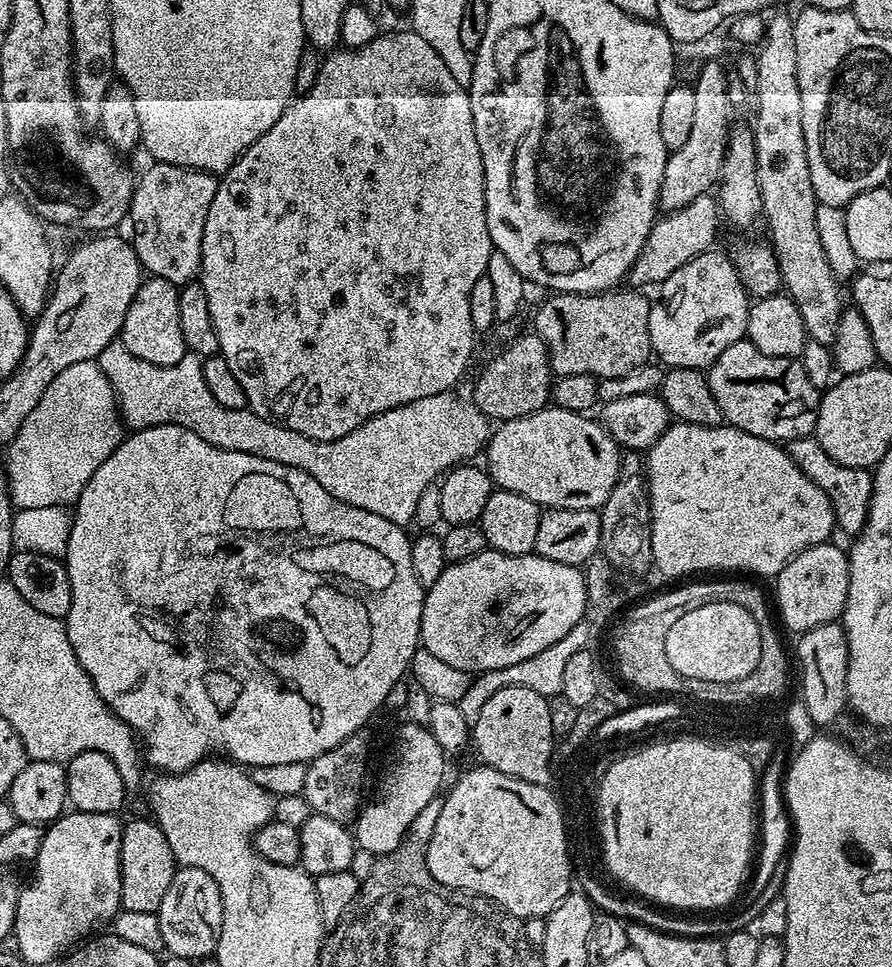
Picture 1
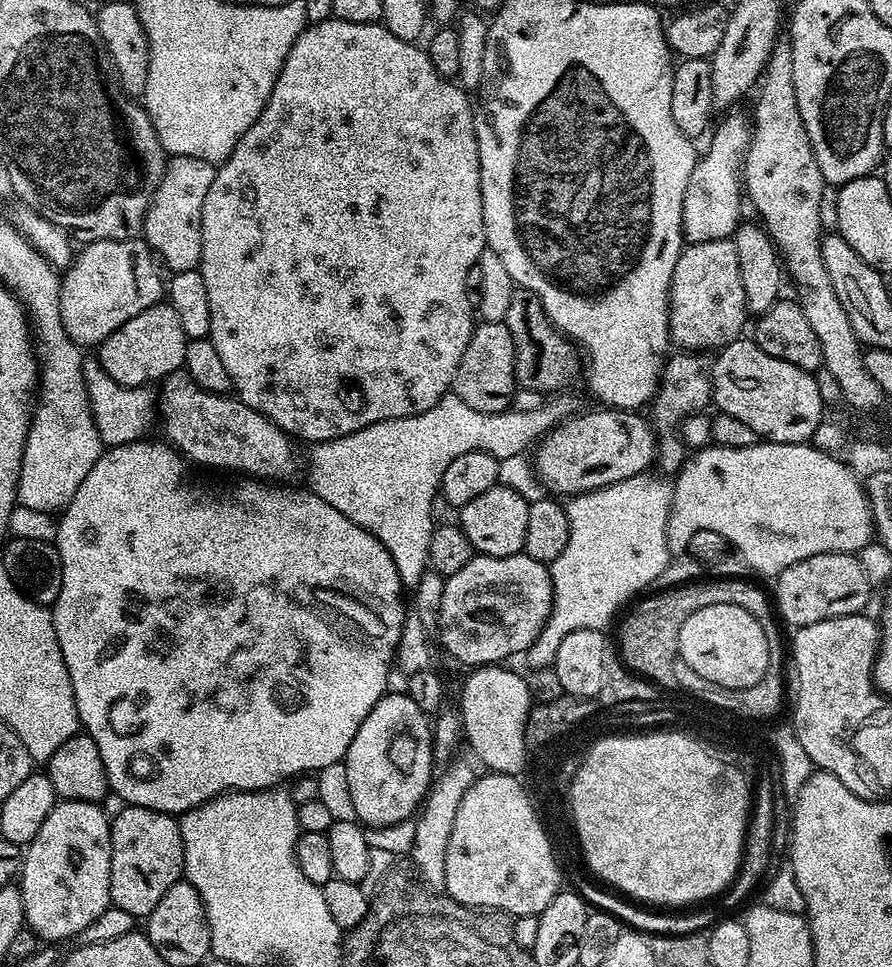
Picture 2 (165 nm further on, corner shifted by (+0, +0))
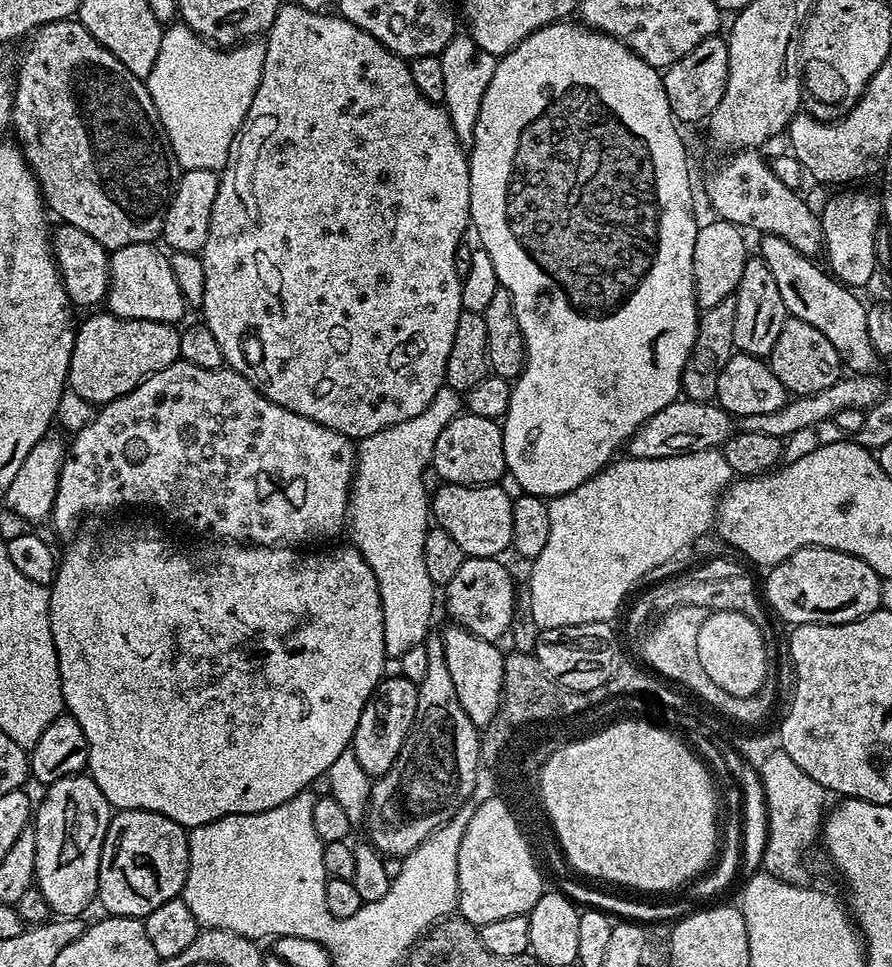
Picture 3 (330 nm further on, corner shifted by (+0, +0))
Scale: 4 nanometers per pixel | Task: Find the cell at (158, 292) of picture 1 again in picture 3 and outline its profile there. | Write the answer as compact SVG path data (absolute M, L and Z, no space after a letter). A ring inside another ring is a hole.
M96 310L85 316L88 317L79 321L76 330L74 350L70 354L67 387L78 394L78 398L86 398L86 402L94 406L103 406L111 400L130 394L130 390L134 390L146 377L152 376L158 370L166 370L166 366L180 359L180 332L171 324L118 318L107 310Z

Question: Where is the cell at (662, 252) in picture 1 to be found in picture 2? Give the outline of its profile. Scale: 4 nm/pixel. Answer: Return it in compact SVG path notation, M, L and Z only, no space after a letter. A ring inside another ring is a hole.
M728 116L720 125L715 125L711 133L712 141L708 149L703 149L697 159L694 170L690 174L690 182L686 182L686 198L684 199L684 238L688 244L726 240L735 237L742 219L738 212L738 198L742 191L741 172L744 156L748 153L748 143L752 140L749 117Z

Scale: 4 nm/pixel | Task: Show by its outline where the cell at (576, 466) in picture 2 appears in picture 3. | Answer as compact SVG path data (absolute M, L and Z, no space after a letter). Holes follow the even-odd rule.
M678 398L670 406L658 410L628 439L626 452L629 457L666 458L682 452L711 452L719 449L732 437L734 417L716 402Z

